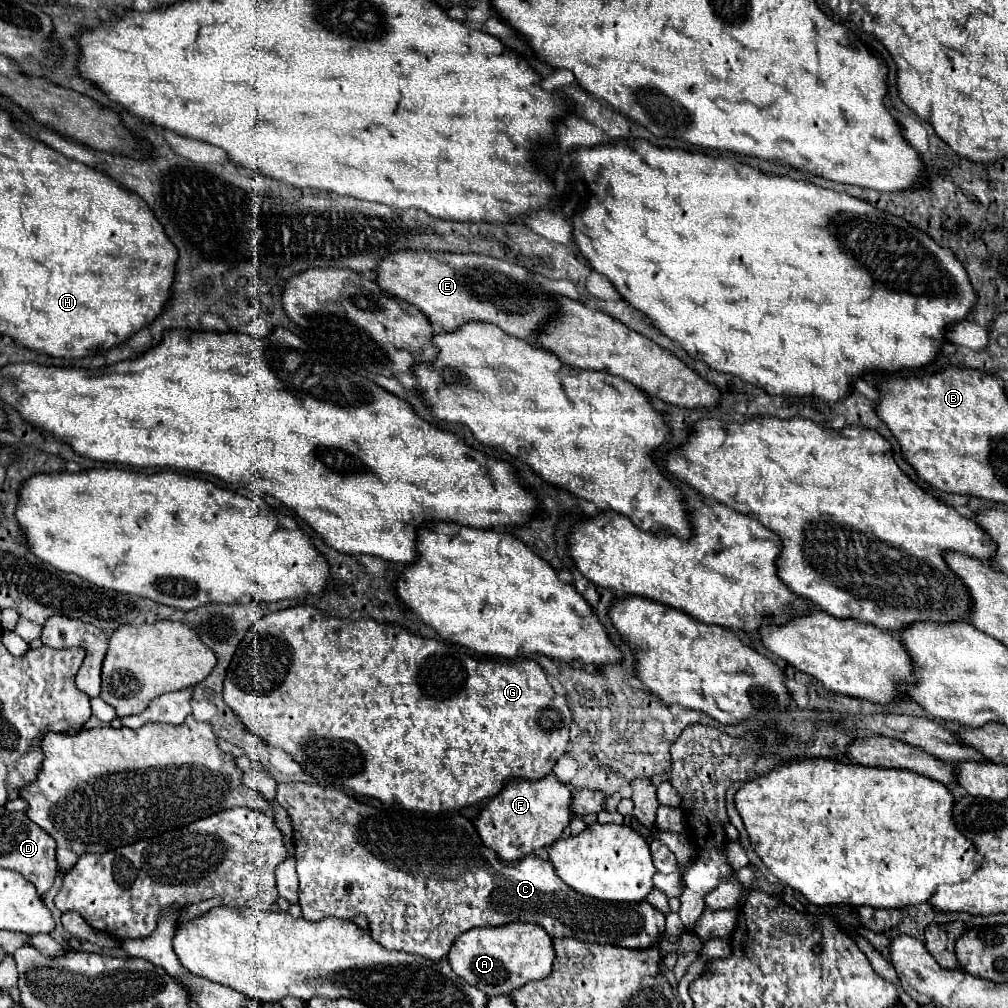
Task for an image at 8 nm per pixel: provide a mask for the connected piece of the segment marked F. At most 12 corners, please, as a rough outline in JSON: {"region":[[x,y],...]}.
{"region":[[512,780],[476,816],[504,862],[548,848],[568,826],[570,788]]}

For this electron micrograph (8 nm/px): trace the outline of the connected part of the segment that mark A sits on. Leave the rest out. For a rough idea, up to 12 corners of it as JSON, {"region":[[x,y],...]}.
{"region":[[482,926],[454,940],[446,960],[492,998],[552,968],[540,926]]}

